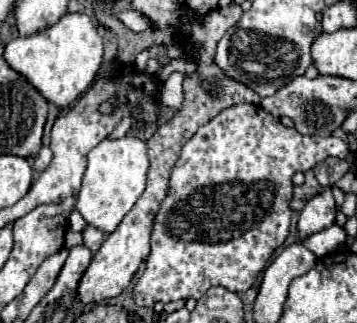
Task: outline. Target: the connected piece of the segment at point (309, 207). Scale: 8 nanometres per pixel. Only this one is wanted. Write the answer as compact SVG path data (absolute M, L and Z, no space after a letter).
M326 186L320 194L316 194L314 198L310 198L304 206L304 210L300 212L300 220L298 220L298 232L300 238L308 238L314 232L320 232L324 228L328 228L330 224L334 224L336 220L336 200L332 196L332 190Z

